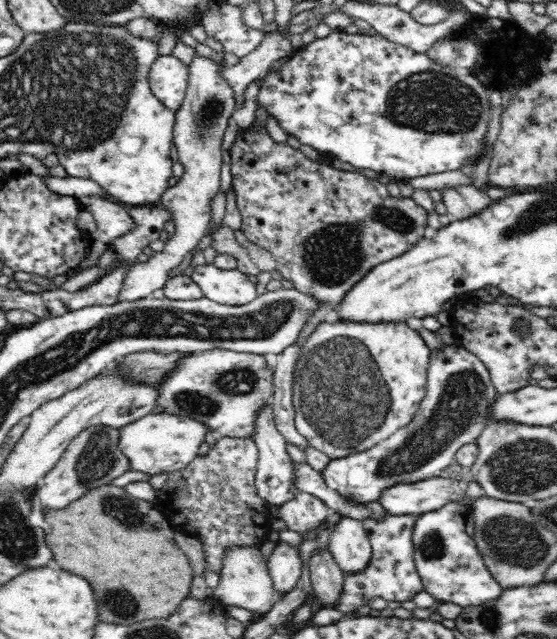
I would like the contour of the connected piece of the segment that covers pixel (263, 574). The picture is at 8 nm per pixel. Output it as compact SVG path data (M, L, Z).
M241 544L225 549L223 565L218 574L220 580L214 589L214 595L221 599L224 605L234 605L261 614L267 613L280 599L280 595L273 588L268 561L257 544Z

